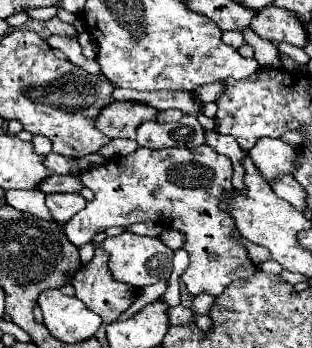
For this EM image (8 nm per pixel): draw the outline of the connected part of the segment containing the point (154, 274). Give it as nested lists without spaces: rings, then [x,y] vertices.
[[[123,232],[121,236],[105,238],[99,244],[105,252],[111,254],[109,258],[109,268],[115,276],[115,280],[131,284],[135,288],[143,288],[149,284],[155,284],[159,280],[167,280],[173,270],[173,250],[167,248],[159,238],[149,238],[149,236],[139,236],[133,232]]]

